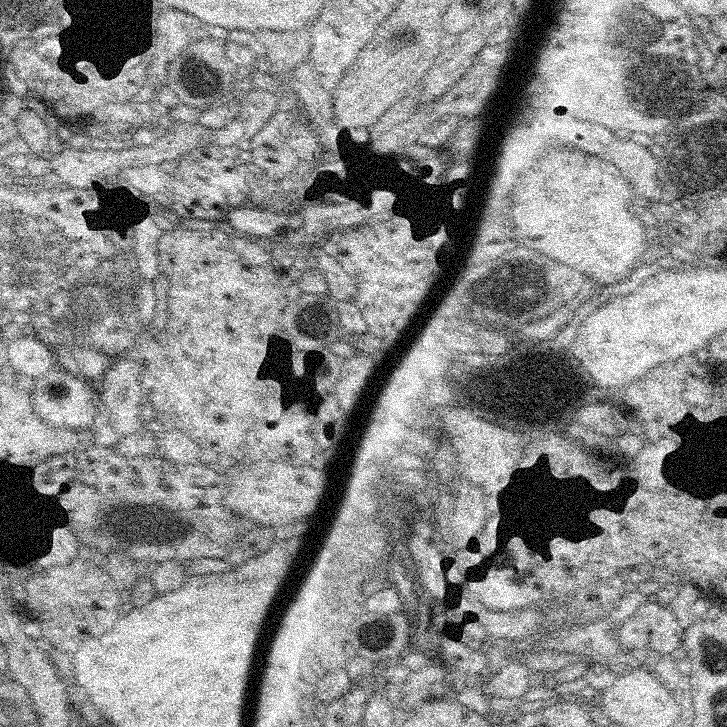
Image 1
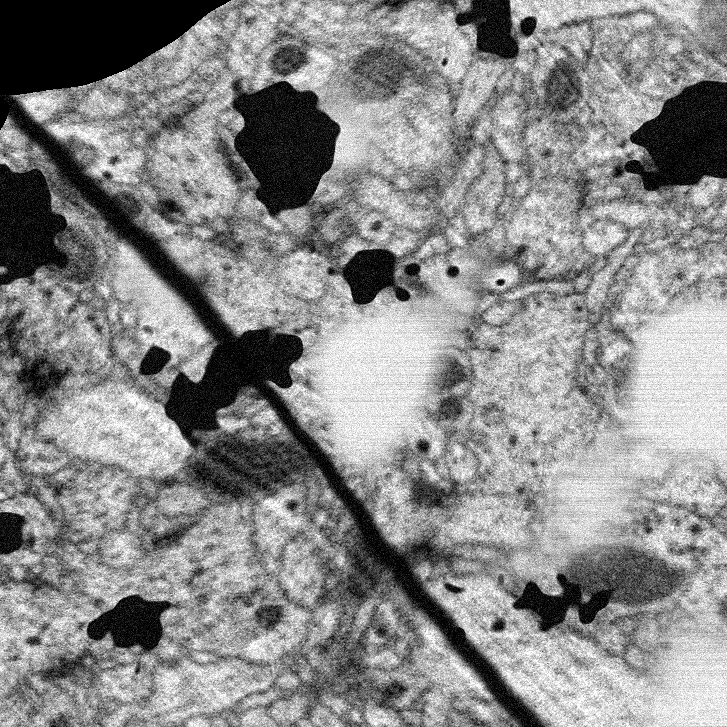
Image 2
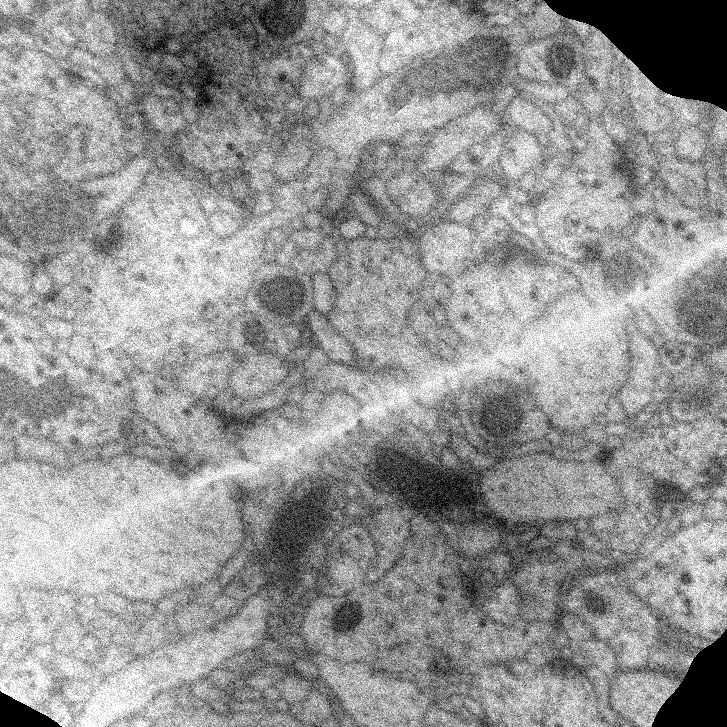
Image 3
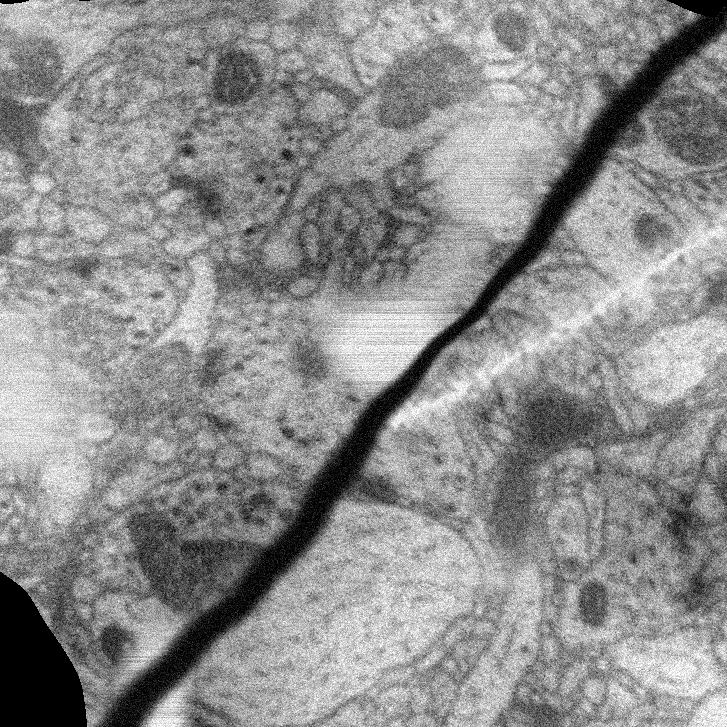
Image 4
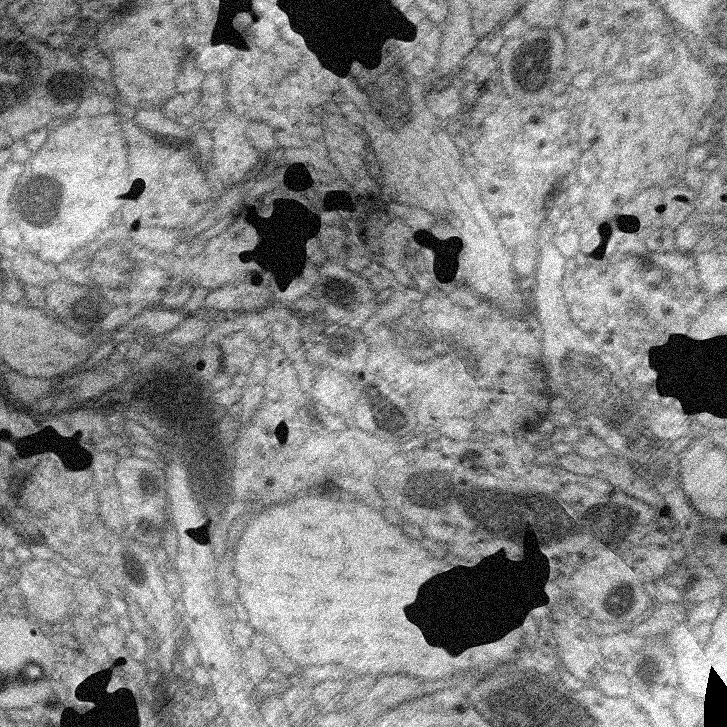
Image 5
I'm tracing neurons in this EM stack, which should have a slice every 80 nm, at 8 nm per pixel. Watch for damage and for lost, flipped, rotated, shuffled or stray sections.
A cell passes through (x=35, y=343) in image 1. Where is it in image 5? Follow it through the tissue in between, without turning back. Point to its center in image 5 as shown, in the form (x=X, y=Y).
(x=669, y=423)

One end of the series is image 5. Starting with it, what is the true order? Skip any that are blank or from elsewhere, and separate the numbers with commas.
5, 4, 3, 2, 1

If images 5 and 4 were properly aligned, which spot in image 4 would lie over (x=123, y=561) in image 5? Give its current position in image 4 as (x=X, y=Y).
(x=600, y=611)

